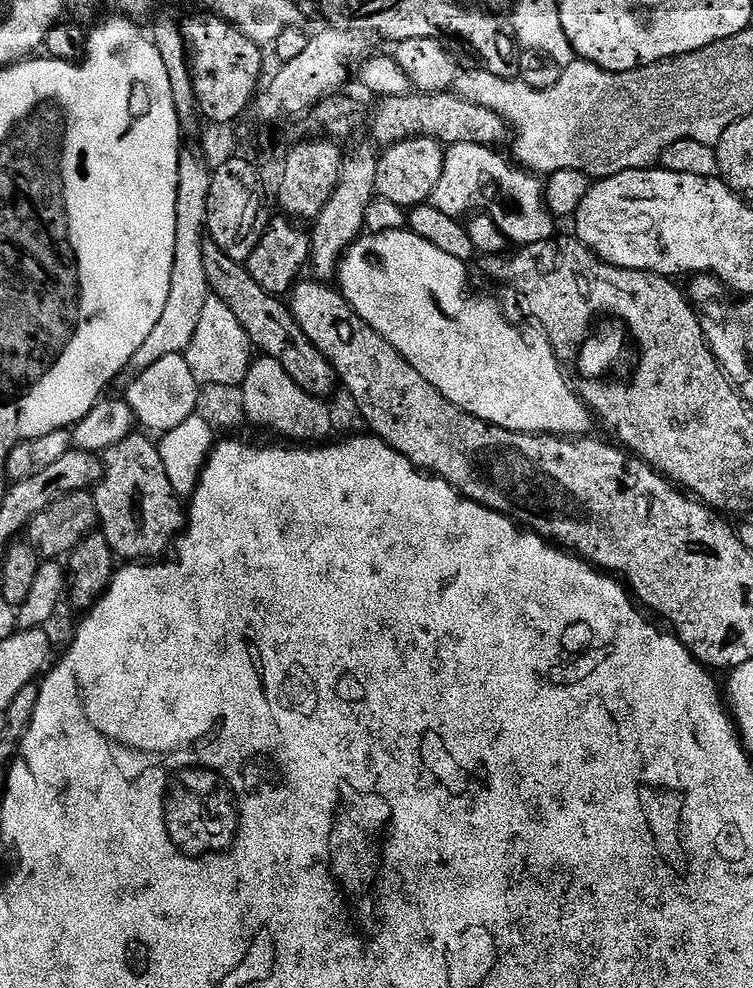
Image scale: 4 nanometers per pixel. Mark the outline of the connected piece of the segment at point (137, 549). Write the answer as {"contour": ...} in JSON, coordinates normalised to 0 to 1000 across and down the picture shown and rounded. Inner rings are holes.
{"contour":[[[189,440],[162,443],[162,447],[146,451],[137,459],[138,482],[125,492],[131,537],[137,538],[141,549],[146,549],[146,557],[159,569],[202,569],[216,564],[216,559],[222,555],[224,558],[247,529],[246,511],[240,503],[235,502],[231,492],[226,492],[226,484],[220,484],[220,472],[215,472],[215,460],[208,446],[201,440]]]}

